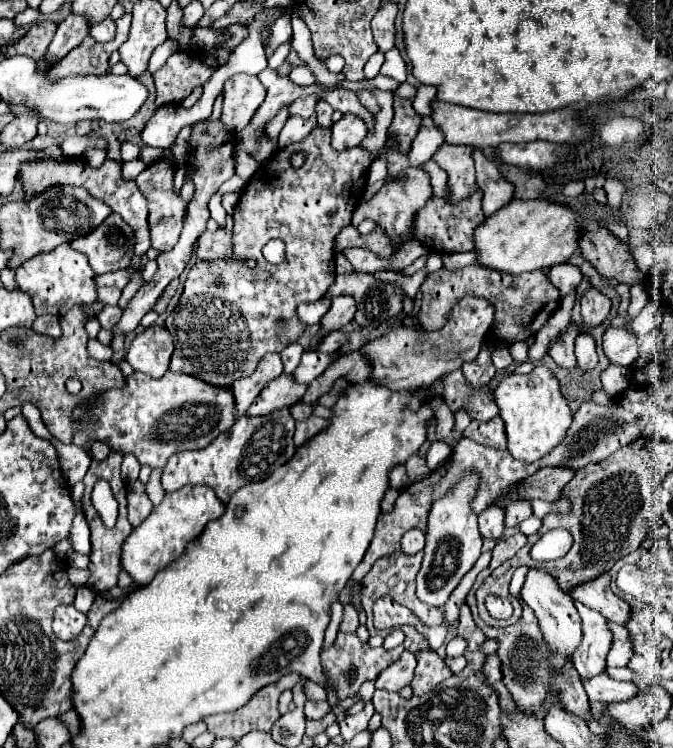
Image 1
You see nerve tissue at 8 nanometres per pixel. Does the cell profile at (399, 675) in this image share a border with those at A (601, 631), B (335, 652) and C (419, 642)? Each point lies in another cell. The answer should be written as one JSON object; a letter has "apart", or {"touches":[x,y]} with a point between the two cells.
{"A":"apart","B":{"touches":[388,666]},"C":{"touches":[409,651]}}

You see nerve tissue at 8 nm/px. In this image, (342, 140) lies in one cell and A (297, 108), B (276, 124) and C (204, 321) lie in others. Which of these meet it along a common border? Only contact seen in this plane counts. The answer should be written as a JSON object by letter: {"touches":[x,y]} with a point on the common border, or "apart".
{"A":"apart","B":"apart","C":{"touches":[338,149]}}

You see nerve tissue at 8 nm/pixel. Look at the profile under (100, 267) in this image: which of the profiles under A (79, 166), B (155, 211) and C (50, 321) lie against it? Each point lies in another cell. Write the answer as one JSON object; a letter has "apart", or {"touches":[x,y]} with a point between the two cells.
{"A":{"touches":[133,244]},"B":"apart","C":"apart"}

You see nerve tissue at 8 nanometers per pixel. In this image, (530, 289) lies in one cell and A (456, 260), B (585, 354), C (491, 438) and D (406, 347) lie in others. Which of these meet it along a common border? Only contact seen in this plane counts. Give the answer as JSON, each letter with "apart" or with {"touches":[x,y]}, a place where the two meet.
{"A":{"touches":[460,267]},"B":"apart","C":"apart","D":{"touches":[457,302]}}

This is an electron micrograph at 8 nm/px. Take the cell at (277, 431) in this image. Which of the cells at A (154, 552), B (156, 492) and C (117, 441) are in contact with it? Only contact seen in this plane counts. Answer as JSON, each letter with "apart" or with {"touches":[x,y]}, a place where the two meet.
{"A":{"touches":[199,484]},"B":{"touches":[161,482]},"C":{"touches":[200,448]}}

